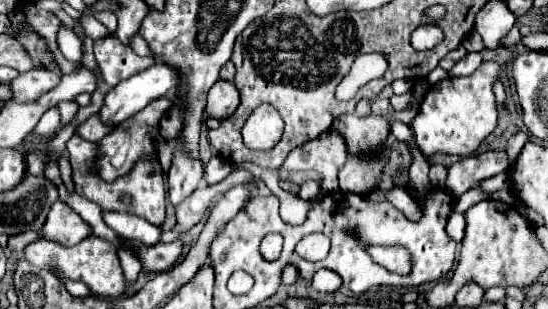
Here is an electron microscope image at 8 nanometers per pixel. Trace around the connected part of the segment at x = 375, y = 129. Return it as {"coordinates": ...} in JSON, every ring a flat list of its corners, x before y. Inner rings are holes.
{"coordinates":[[417,87,417,91,415,91,417,101,415,101,415,107,411,111,393,113,389,117,377,117,377,115,369,115,369,117,341,115,341,119,333,121,333,129,343,135,349,155,355,155,355,157,373,157,373,155,379,155,381,147,385,145,385,141,389,137,389,123,391,121,411,123,411,119,417,115,419,95,421,95,421,87]]}

